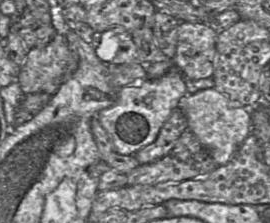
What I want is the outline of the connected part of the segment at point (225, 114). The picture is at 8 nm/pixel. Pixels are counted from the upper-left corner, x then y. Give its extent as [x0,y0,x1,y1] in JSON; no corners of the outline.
[180,88,251,166]

